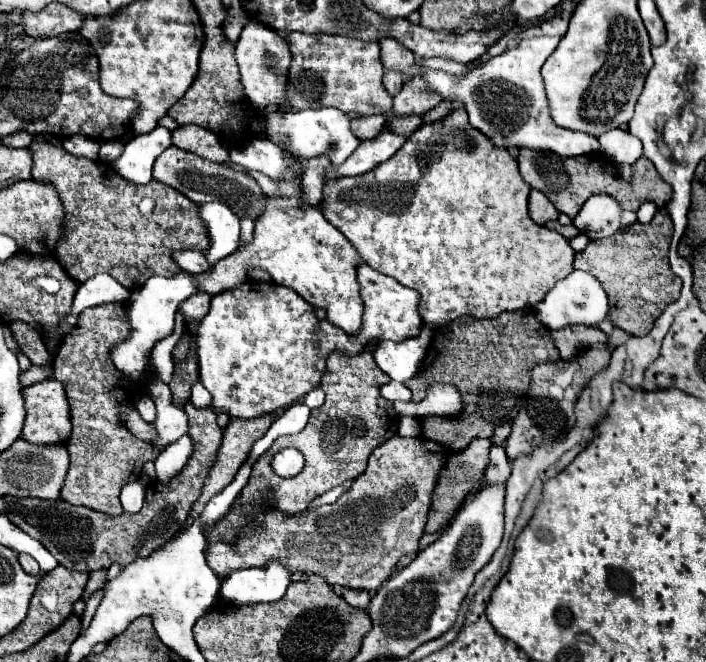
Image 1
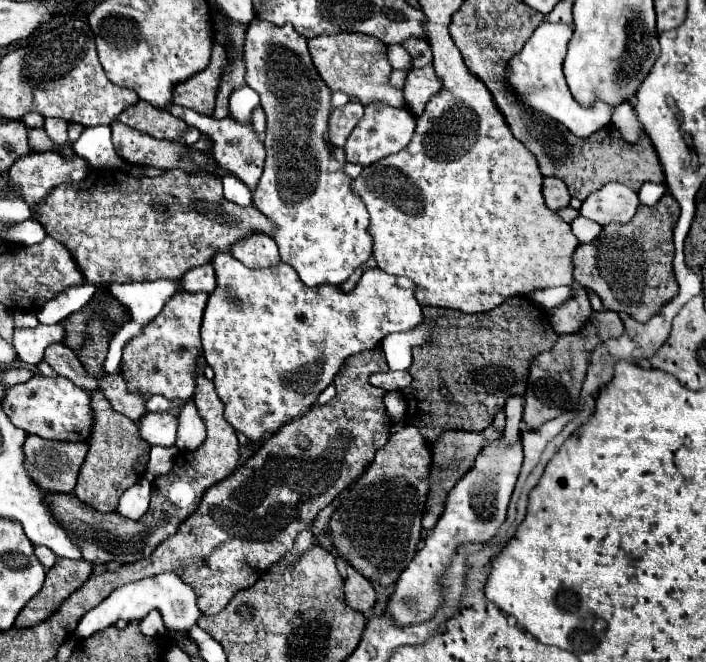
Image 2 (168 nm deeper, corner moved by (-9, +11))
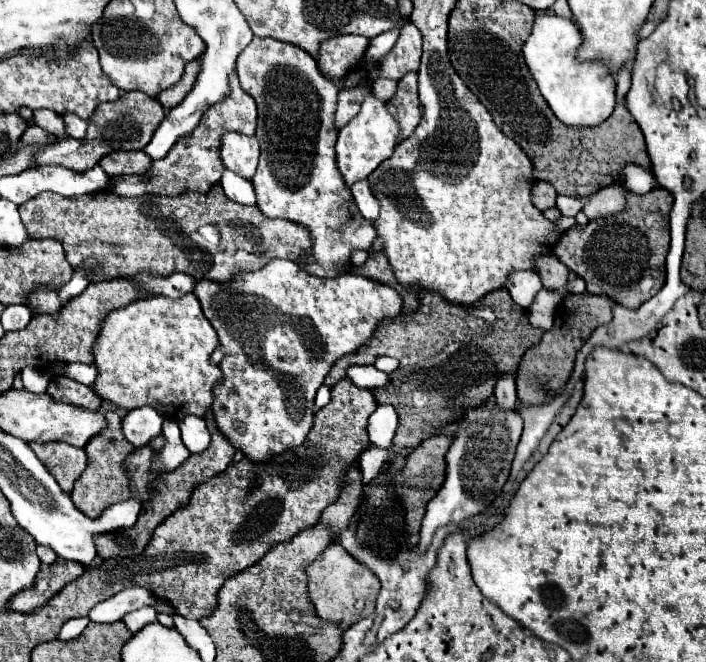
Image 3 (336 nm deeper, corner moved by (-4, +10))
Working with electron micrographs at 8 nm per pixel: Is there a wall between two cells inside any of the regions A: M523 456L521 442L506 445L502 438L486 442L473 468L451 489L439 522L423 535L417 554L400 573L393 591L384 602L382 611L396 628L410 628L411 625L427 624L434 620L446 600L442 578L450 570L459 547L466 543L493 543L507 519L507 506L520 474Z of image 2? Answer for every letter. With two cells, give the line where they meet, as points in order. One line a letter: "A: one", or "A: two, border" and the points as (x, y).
A: one

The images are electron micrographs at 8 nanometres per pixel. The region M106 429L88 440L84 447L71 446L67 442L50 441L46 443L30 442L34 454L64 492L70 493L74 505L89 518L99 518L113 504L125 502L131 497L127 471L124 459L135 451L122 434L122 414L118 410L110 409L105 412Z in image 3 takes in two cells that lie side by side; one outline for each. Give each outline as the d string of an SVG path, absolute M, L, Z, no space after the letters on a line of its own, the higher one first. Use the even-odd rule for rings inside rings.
M110 409L105 412L106 429L88 440L83 450L87 455L87 468L76 480L72 493L74 505L89 518L99 518L113 504L125 502L131 497L127 471L124 468L124 459L135 451L122 434L122 414L118 410Z
M61 441L30 442L29 446L62 490L72 493L76 480L87 468L87 455L83 447L71 446Z

